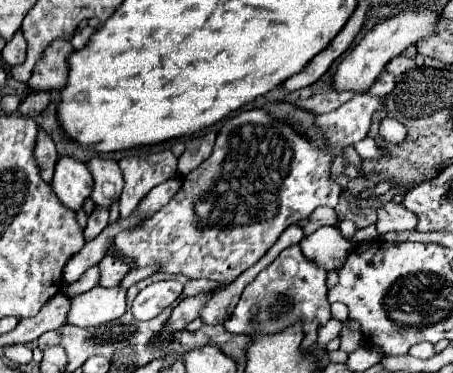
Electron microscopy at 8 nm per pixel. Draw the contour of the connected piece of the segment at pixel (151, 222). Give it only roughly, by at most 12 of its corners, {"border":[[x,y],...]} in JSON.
{"border":[[381,98],[317,116],[323,146],[267,112],[119,234],[137,268],[231,284],[317,206]]}

